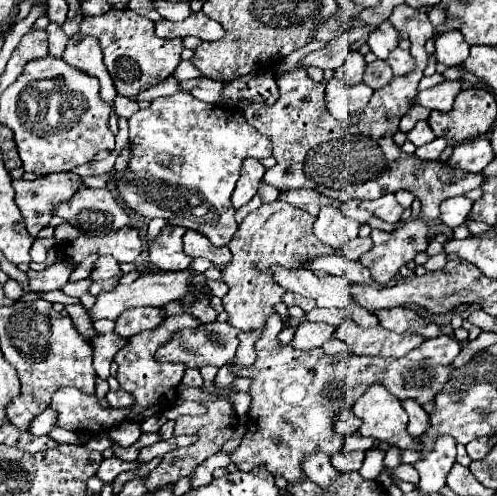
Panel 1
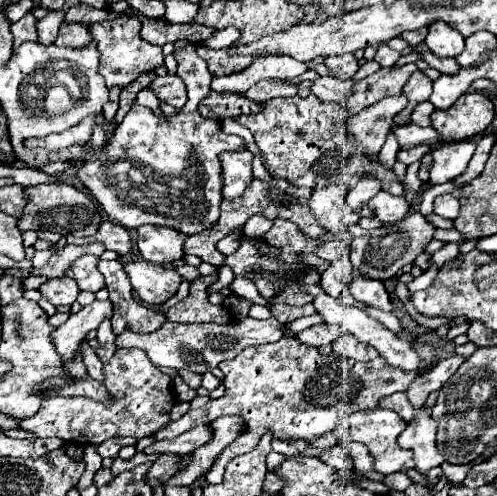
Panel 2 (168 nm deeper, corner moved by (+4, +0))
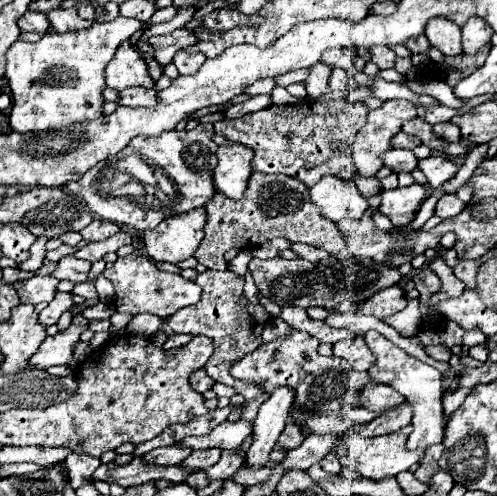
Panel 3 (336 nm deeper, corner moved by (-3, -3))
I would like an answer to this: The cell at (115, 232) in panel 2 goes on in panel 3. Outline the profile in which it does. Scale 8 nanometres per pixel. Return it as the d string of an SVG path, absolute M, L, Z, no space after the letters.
M94 218L94 222L86 230L82 230L80 234L82 234L82 238L86 242L98 242L98 240L104 240L104 238L114 236L116 232L120 232L120 226L116 226L116 224L108 220Z

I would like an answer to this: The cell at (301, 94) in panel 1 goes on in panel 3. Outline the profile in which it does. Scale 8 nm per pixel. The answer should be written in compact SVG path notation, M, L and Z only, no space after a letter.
M304 100L294 106L268 106L264 110L246 114L236 120L220 120L214 124L216 134L240 142L244 146L254 148L254 160L252 160L252 170L264 172L264 174L286 174L292 178L298 178L302 184L312 188L316 180L324 176L340 176L342 180L352 180L356 174L356 168L350 160L350 146L352 136L364 128L367 121L368 108L362 102L350 104L348 100Z

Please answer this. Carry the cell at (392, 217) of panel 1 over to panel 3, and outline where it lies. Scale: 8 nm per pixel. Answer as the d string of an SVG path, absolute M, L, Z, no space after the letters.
M414 182L412 186L406 186L406 188L382 190L380 198L382 198L382 204L378 210L384 216L388 216L396 228L400 228L400 226L408 226L414 220L420 204L426 198L426 190L424 186Z

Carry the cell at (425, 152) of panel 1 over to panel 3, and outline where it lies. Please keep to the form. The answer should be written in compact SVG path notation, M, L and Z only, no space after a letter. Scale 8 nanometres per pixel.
M392 150L384 156L384 166L388 166L392 172L412 172L416 168L418 160L414 152L410 150Z

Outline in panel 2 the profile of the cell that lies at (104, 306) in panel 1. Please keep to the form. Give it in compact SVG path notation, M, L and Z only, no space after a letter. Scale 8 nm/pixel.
M109 299L93 301L91 305L85 305L79 313L71 313L69 319L51 333L53 345L65 363L73 361L75 351L79 349L85 335L91 329L97 329L111 309L113 309L113 303Z

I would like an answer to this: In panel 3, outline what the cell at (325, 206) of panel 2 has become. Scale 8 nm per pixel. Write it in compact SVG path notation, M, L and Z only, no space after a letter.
M324 176L312 190L312 202L320 208L322 216L332 222L340 220L360 220L364 216L368 202L360 196L354 180L342 180L336 176Z

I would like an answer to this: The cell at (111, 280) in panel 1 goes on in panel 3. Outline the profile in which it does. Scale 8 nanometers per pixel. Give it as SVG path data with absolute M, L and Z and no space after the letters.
M64 256L58 262L58 268L52 272L54 278L58 280L70 280L74 284L78 282L88 282L88 272L90 272L90 262L88 260L78 260L74 256Z

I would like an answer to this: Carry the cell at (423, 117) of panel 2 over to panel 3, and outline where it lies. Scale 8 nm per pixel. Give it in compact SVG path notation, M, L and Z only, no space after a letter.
M440 122L440 124L434 124L432 128L434 128L434 134L446 142L458 142L460 140L460 130L454 124Z

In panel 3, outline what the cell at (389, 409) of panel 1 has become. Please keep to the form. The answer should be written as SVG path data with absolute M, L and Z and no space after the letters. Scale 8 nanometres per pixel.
M408 424L398 432L374 438L364 438L358 432L346 436L348 450L358 460L356 472L370 480L384 480L420 462L420 452L406 450L406 438L410 432L412 426Z

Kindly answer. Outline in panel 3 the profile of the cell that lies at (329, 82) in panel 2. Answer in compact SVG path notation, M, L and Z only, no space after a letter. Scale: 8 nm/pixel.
M322 62L314 64L312 70L310 70L310 76L304 82L306 90L308 90L308 98L318 100L322 94L330 92L328 80L330 80L330 68L326 64L322 64Z

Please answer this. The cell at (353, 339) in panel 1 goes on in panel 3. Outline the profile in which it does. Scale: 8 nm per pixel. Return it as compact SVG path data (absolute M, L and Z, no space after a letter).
M354 336L352 340L336 342L334 356L348 360L354 370L368 370L374 364L374 352L366 346L362 336Z

